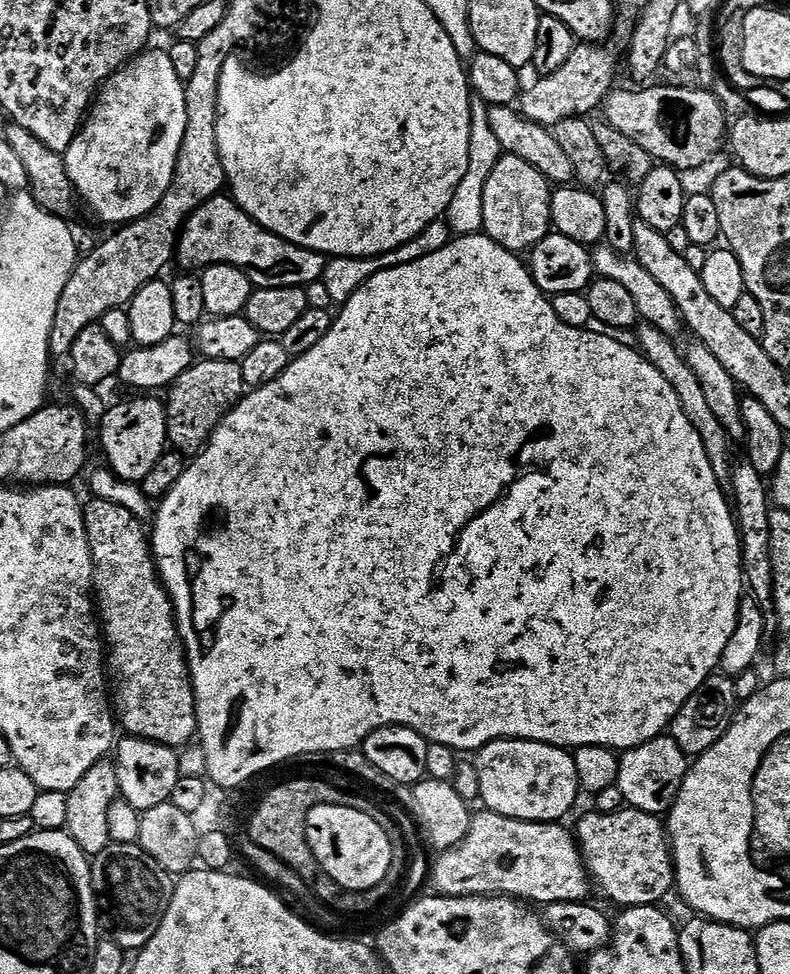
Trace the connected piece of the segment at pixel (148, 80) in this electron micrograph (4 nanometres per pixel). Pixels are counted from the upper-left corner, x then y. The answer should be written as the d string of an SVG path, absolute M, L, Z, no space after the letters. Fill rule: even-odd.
M145 50L133 56L123 68L100 85L86 119L74 142L62 155L69 185L104 224L123 226L150 215L162 202L178 162L178 150L186 134L185 81L178 78L167 51Z

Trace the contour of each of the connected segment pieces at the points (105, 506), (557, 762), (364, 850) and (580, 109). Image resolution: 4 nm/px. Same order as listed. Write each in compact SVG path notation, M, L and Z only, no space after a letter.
M95 498L89 501L84 504L84 521L86 538L92 551L92 586L102 636L110 649L106 656L106 668L110 673L110 688L114 693L114 712L118 717L119 727L123 731L125 728L128 736L158 742L177 750L183 749L193 743L198 732L196 691L192 688L184 642L180 639L179 628L176 627L172 598L156 570L145 525L134 518L130 510L122 510L122 506L114 502Z
M491 740L485 748L475 753L476 784L480 787L483 807L489 812L497 812L511 820L534 820L538 824L554 824L563 821L564 815L582 796L578 782L578 770L574 766L572 752L566 748L556 748L553 744L543 744L533 740Z
M344 804L314 806L306 818L306 834L324 873L347 891L368 891L378 886L390 870L390 838L365 809L347 808Z
M580 42L577 43L575 50L572 51L570 54L570 58L566 58L566 62L562 62L562 66L558 66L558 70L554 70L553 72L550 73L548 76L540 76L539 79L537 79L537 84L533 86L533 88L528 88L525 87L523 91L520 93L520 99L518 101L518 112L520 115L524 116L526 119L528 119L530 122L534 123L540 123L542 125L547 125L547 126L553 126L558 123L560 123L561 120L563 119L568 119L568 118L574 118L575 116L579 117L591 117L591 112L601 107L604 103L604 99L606 98L606 94L610 91L612 91L614 87L614 81L612 79L615 78L616 76L616 60L614 57L612 57L612 52L608 48L600 48L604 46L597 46L595 43L592 42Z

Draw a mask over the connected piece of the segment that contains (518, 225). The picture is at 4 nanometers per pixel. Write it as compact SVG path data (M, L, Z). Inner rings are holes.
M507 154L501 156L494 170L490 170L490 178L486 178L486 190L482 198L483 231L487 239L517 254L527 253L553 227L552 193L549 181L534 166L518 157Z

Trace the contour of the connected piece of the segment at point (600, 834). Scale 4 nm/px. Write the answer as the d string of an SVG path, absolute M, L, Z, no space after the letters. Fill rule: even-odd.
M627 806L616 813L589 810L574 824L576 843L588 868L591 883L621 909L647 904L659 905L660 899L673 891L676 865L665 821L637 808Z

